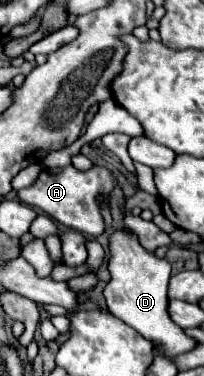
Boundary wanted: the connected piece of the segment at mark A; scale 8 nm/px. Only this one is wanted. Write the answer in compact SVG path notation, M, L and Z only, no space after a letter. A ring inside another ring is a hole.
M67 166L67 168L55 168L55 170L43 168L37 182L29 188L19 190L17 194L19 194L21 202L43 210L55 222L59 222L71 230L77 230L85 236L97 238L105 230L105 222L99 214L97 196L99 196L99 192L109 194L111 190L113 190L113 174L109 170L105 170L101 166L93 166L91 170L81 172L81 170L75 170L73 166Z

